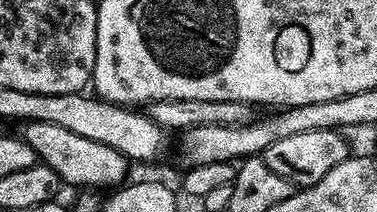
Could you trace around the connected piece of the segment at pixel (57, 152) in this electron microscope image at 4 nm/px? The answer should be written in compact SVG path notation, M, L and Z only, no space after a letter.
M26 121L19 126L18 136L27 145L34 147L37 162L46 167L50 167L56 172L65 186L84 185L80 187L96 187L92 185L112 185L108 187L116 187L125 180L123 177L127 175L128 168L130 168L128 158L123 157L118 151L114 151L114 147L106 147L102 143L94 143L94 139L82 139L82 135L74 135L74 131L66 131L66 127L58 127L58 123Z

